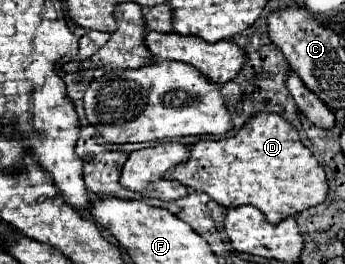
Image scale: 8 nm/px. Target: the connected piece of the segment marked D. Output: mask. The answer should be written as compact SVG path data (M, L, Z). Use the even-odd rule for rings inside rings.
M271 113L253 117L235 137L197 141L189 161L169 169L164 178L203 191L227 209L253 205L265 213L269 223L279 223L323 203L329 189L323 167L301 143L299 131L281 115Z

